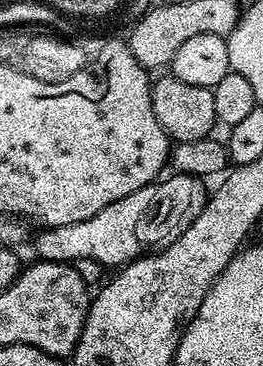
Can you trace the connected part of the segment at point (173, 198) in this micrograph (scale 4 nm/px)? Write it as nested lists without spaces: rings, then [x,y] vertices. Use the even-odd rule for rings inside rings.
[[[174,172],[171,175],[113,201],[86,221],[41,229],[40,234],[30,242],[34,256],[43,262],[67,264],[92,259],[106,268],[120,268],[151,248],[171,243],[183,234],[184,228],[188,228],[192,220],[196,220],[196,216],[200,216],[200,212],[204,212],[208,197],[207,183],[195,174]],[[158,212],[160,218],[156,218]]]

